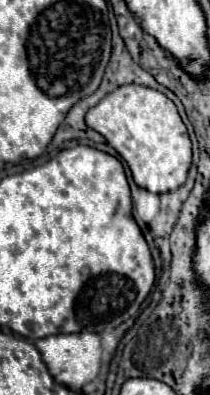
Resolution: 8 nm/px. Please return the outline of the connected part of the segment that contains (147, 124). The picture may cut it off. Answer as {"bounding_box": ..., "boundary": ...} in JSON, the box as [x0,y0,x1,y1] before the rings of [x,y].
{"bounding_box":[85,85,191,193],"boundary":[[[123,85],[91,107],[85,121],[127,161],[139,187],[151,193],[169,193],[185,183],[191,165],[191,141],[175,103],[163,93],[143,85]]]}

